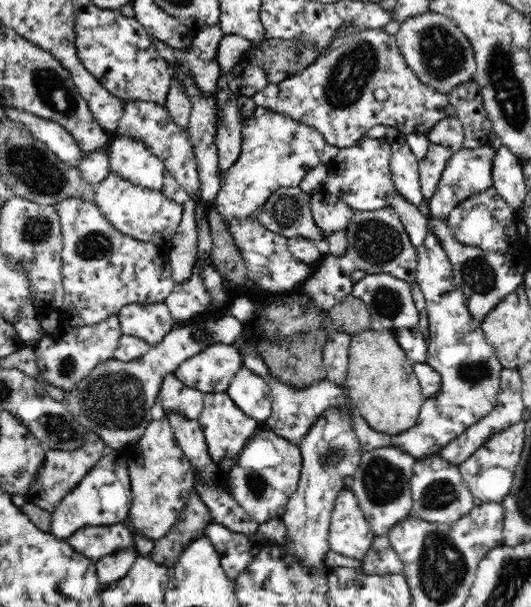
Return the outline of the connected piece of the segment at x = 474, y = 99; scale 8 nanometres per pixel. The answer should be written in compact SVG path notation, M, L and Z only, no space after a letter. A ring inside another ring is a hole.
M473 80L457 84L447 92L448 104L456 110L456 118L462 123L464 141L462 148L488 146L495 138L492 123L484 109L480 86Z

